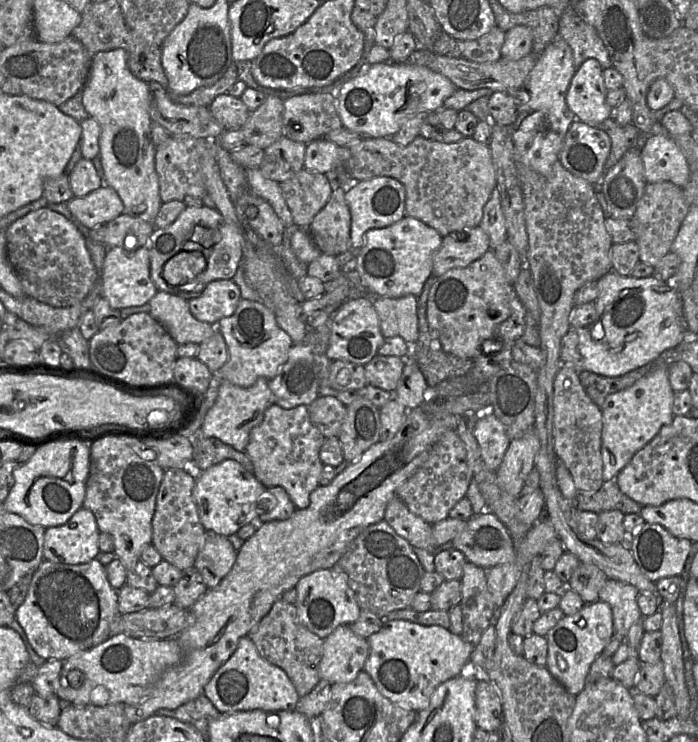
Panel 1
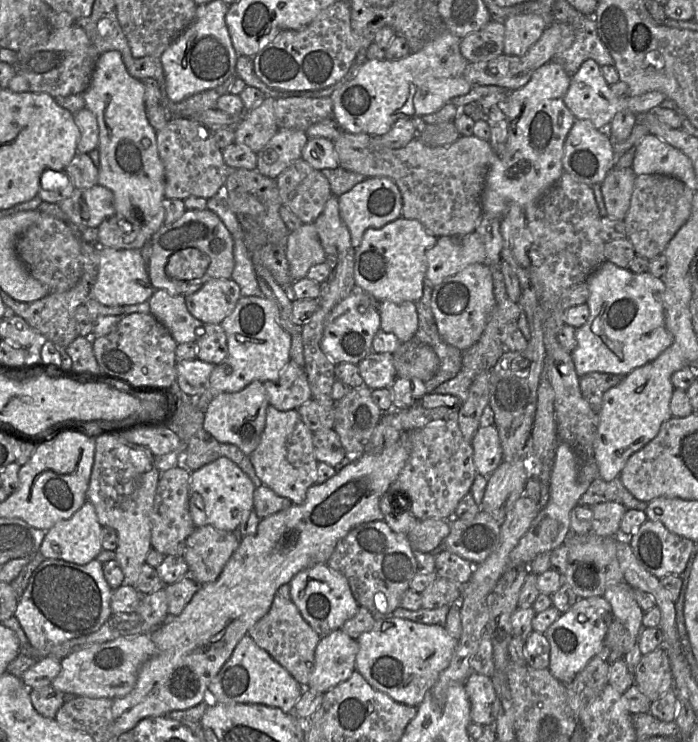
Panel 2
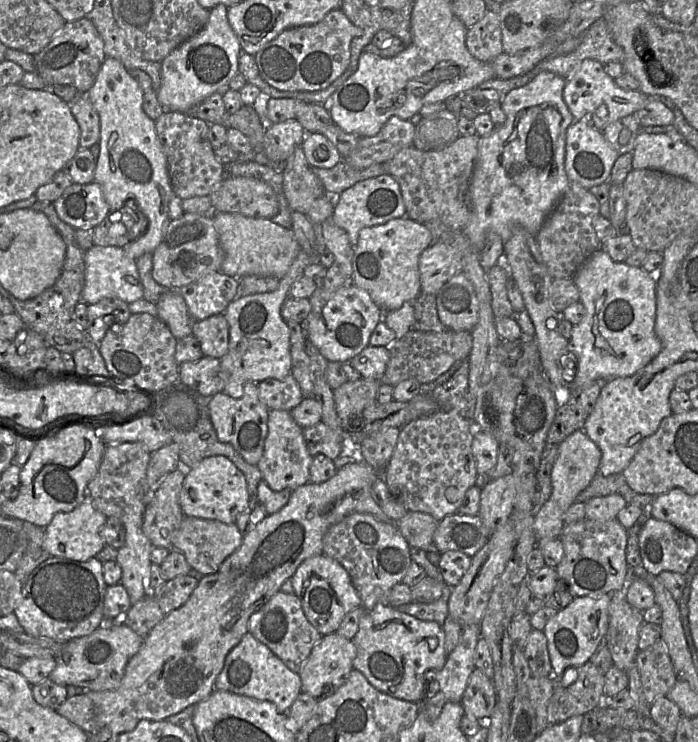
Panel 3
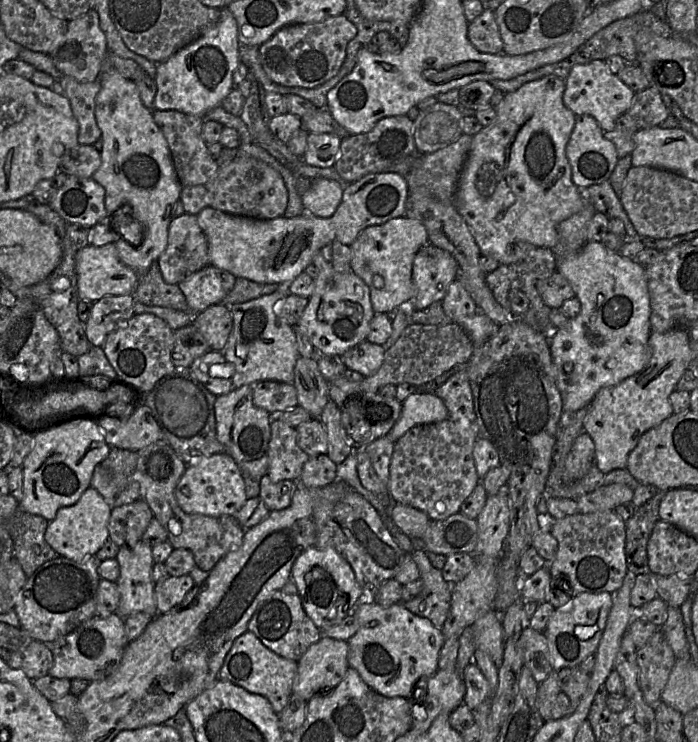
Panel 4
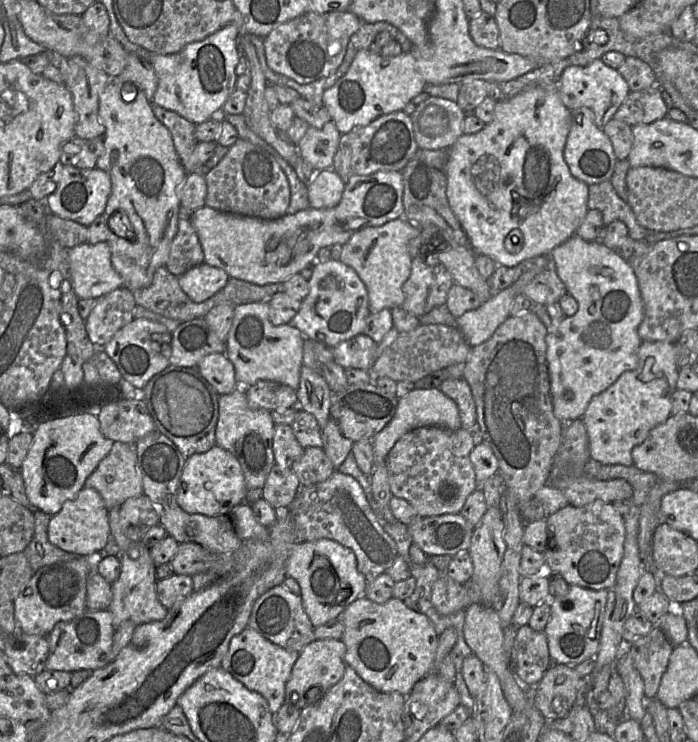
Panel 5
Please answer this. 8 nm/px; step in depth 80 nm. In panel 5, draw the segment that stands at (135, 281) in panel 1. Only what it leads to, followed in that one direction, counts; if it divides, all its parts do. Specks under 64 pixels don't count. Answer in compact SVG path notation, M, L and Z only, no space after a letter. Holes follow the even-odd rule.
M107 242L83 243L68 249L69 268L78 299L97 299L117 288L123 281L111 263Z

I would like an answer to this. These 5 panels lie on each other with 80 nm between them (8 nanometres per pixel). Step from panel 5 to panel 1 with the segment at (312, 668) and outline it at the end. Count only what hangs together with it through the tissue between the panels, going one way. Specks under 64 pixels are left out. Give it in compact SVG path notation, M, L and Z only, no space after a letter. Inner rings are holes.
M349 624L338 626L324 639L323 655L320 662L321 680L330 684L353 681L370 654L366 638L354 633Z

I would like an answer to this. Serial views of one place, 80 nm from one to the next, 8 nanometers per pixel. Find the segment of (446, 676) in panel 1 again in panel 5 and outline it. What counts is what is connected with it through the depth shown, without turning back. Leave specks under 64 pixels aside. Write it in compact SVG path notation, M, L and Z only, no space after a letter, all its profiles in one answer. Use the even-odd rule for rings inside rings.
M361 596L337 619L345 627L346 664L378 691L407 696L415 683L432 671L440 636L425 614L409 608L403 600L392 597L380 604Z

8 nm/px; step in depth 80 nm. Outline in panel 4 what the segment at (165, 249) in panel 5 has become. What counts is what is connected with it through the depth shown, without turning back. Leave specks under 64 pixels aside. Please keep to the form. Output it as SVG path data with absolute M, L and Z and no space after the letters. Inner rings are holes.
M104 67L98 81L100 90L96 96L95 115L103 145L101 165L92 175L92 179L105 189L105 217L112 217L119 207L129 204L132 207L132 217L142 225L143 240L139 246L120 238L113 244L125 265L138 274L144 273L166 249L169 225L176 217L173 206L180 199L183 187L177 177L167 140L153 118L153 111L142 103L136 83L111 67Z

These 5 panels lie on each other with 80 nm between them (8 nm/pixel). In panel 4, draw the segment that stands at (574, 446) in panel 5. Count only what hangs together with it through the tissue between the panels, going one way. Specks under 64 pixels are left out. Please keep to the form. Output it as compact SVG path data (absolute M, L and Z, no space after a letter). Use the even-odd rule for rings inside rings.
M613 483L582 495L576 502L579 512L593 513L614 510L618 505L631 502L633 495L634 492L629 486Z

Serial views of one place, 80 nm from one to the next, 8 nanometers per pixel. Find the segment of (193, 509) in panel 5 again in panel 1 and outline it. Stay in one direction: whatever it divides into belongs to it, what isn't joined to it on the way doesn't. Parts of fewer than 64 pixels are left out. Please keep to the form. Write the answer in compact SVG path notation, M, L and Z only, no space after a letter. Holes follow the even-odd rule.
M227 459L200 473L195 481L193 497L206 531L228 537L246 524L258 524L258 500L266 489L253 473L235 460Z

